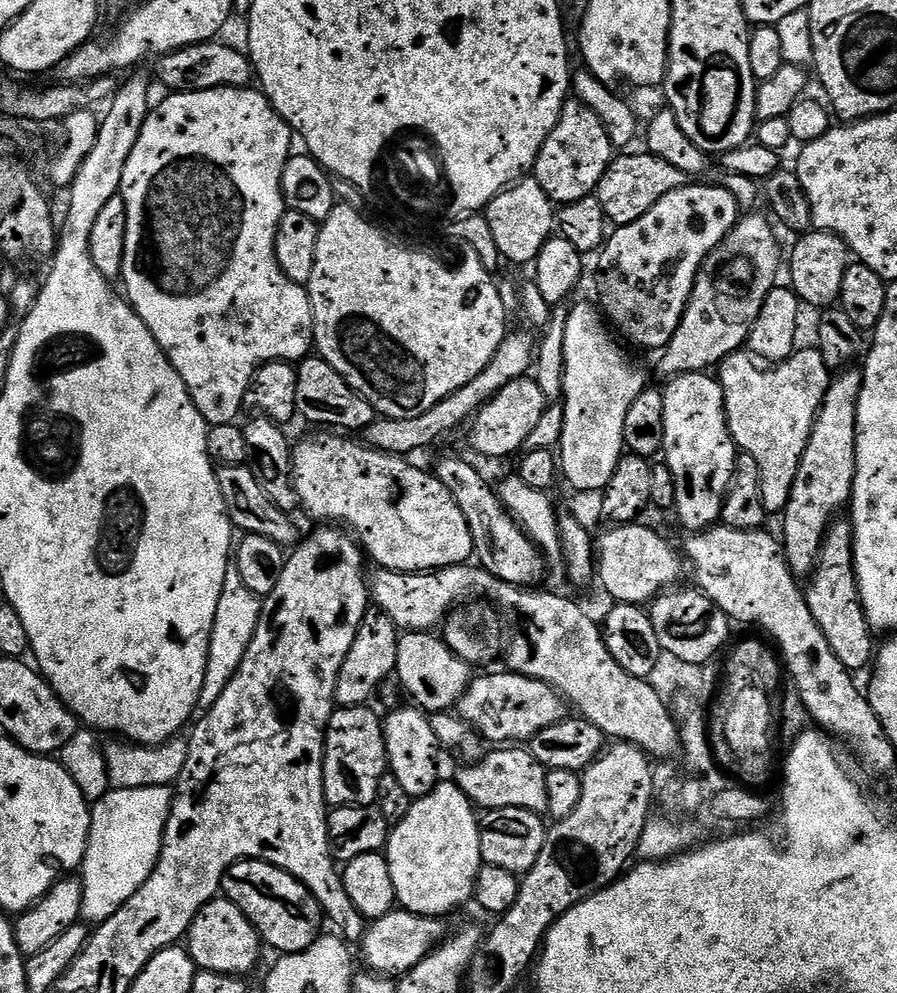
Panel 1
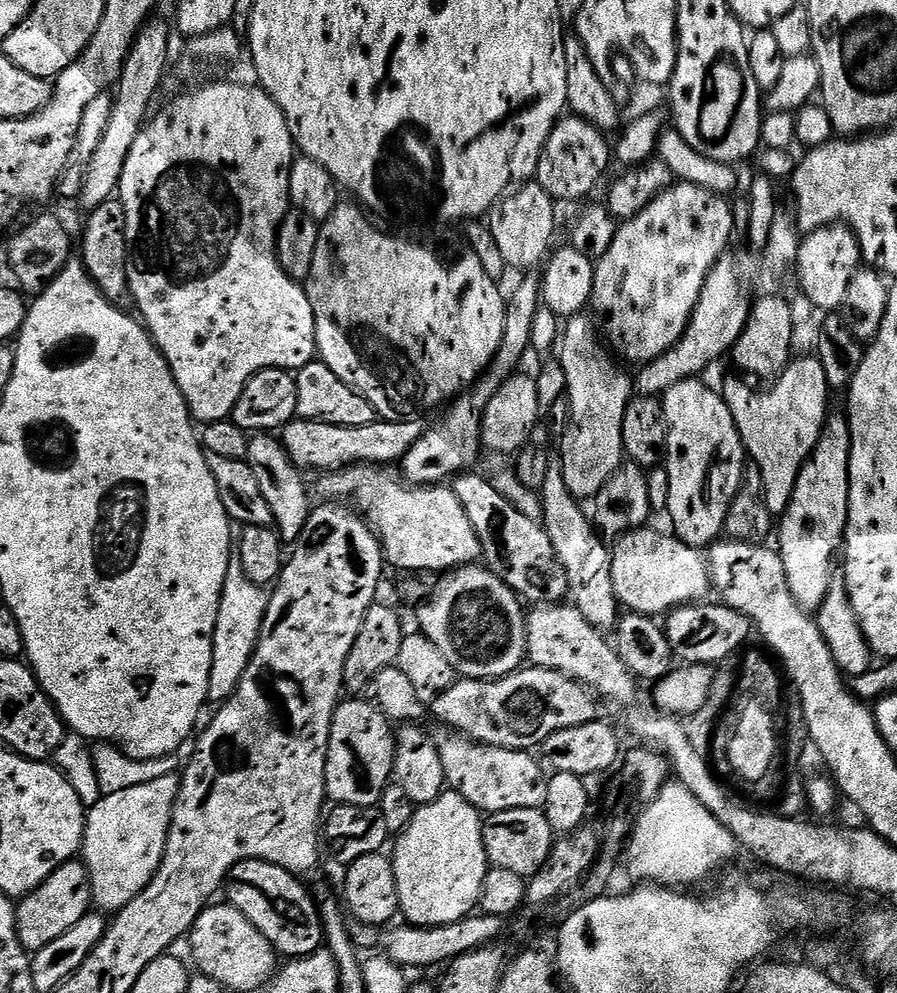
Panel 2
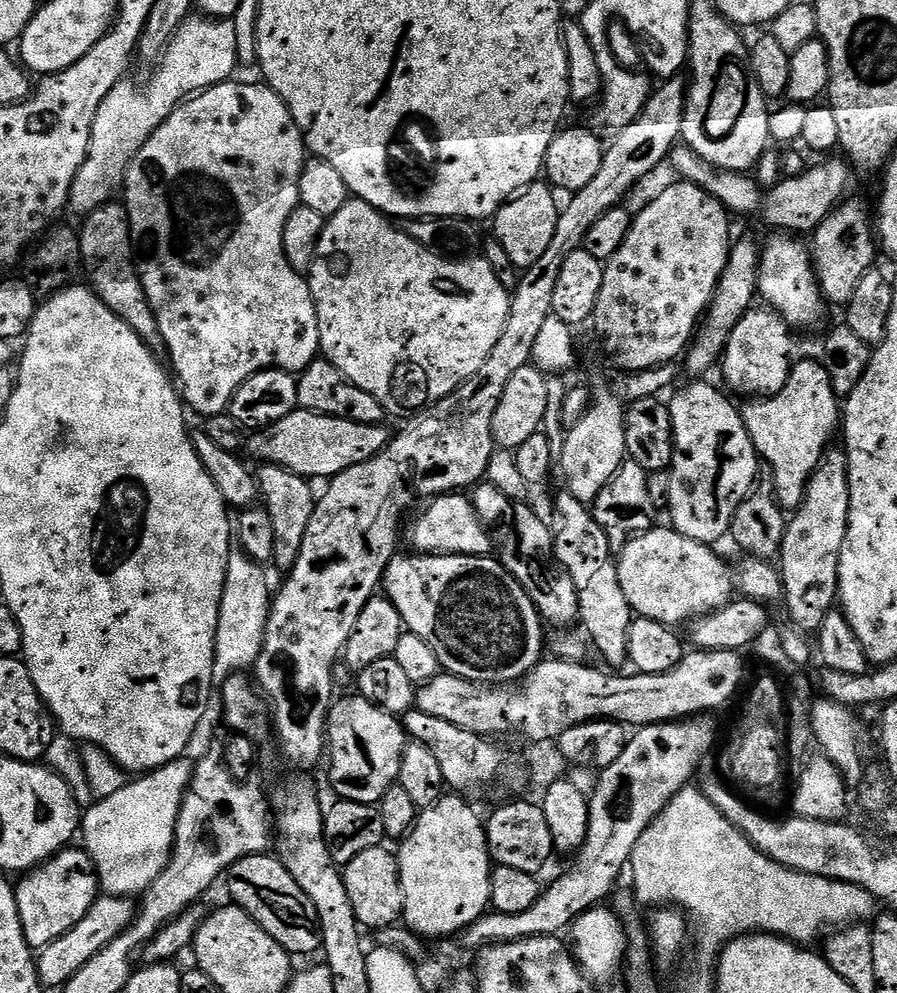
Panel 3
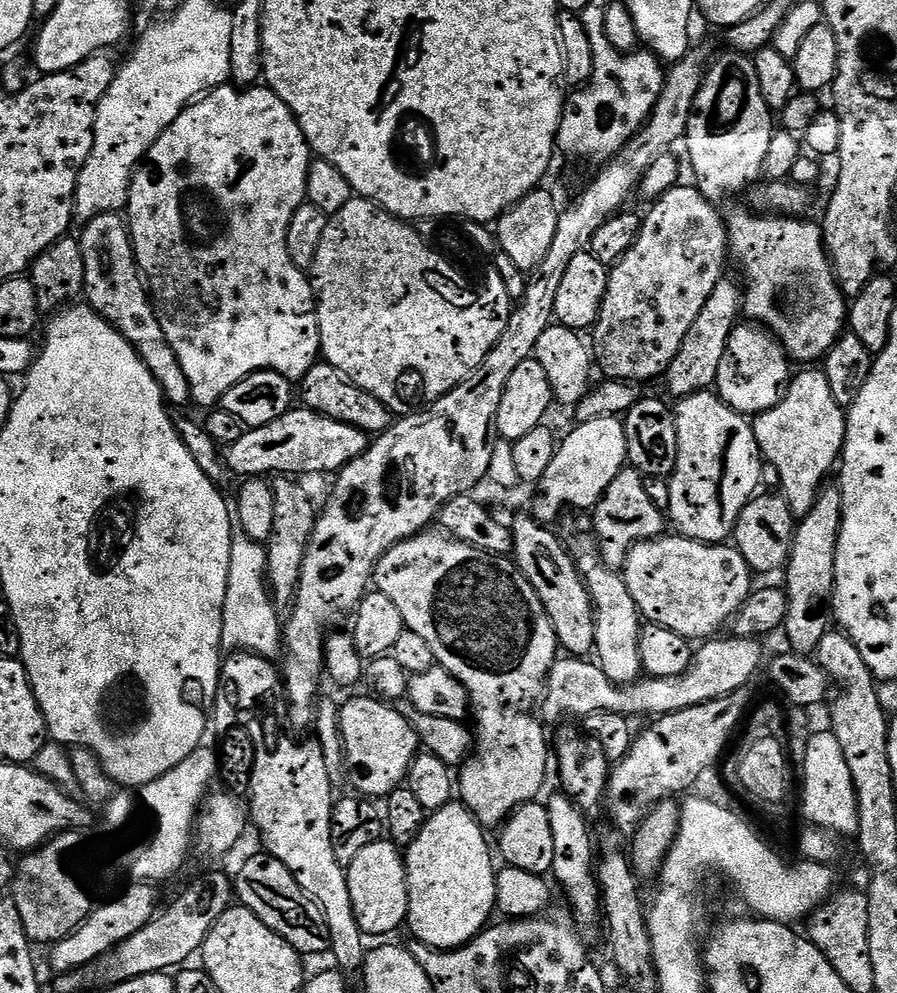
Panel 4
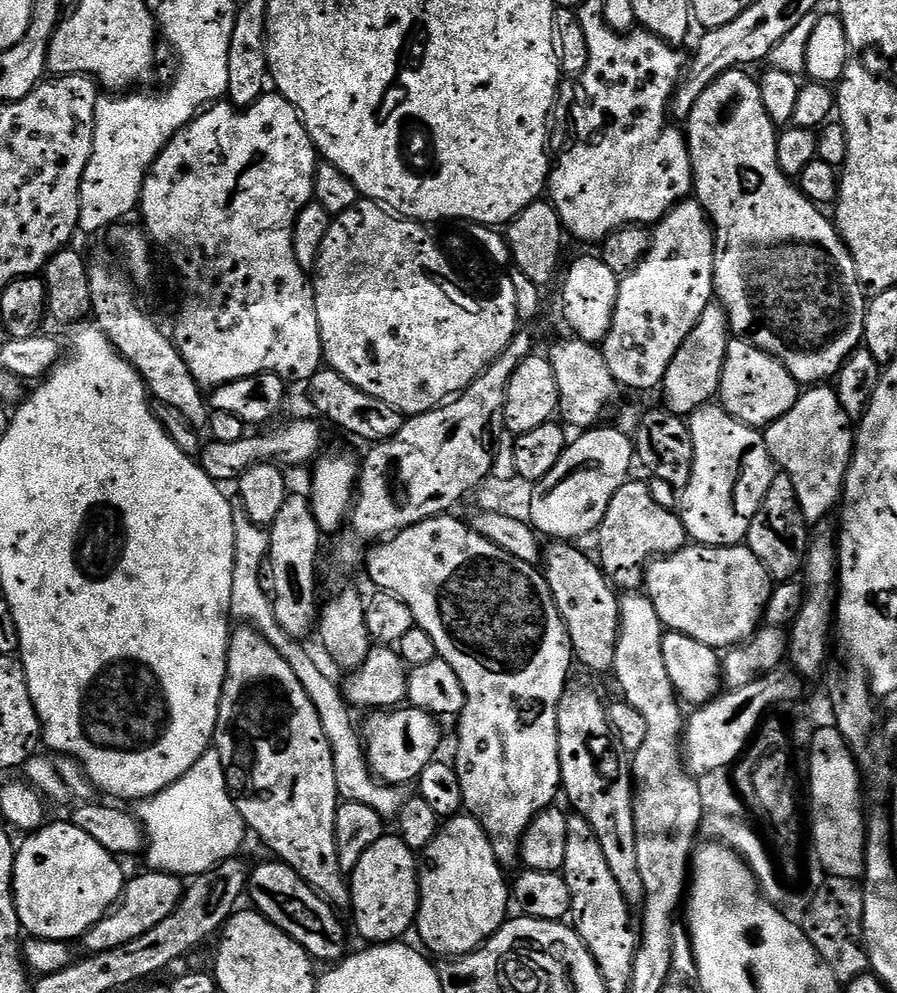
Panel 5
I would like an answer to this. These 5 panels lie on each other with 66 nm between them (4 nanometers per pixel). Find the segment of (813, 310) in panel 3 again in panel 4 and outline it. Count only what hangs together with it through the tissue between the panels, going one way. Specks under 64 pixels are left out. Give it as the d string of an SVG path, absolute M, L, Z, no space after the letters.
M732 212L727 213L726 216L730 256L731 259L736 259L737 266L744 271L744 276L742 275L743 315L749 316L752 319L749 321L763 326L775 336L793 361L823 361L845 331L850 304L828 258L821 225L804 220L808 218L748 212Z

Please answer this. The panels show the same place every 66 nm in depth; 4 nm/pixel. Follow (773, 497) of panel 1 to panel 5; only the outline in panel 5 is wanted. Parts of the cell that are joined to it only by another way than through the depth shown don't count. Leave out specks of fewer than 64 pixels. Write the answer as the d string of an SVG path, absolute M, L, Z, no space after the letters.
M828 386L801 391L791 410L767 425L762 435L773 465L784 468L787 483L796 491L800 513L809 525L815 526L832 507L835 509L841 503L844 479L852 461L854 428L835 391Z

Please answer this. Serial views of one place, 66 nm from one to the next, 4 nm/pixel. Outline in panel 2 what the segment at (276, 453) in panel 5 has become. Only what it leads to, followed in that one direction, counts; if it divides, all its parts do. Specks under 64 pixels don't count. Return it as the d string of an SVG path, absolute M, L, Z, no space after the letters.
M420 418L406 420L376 419L370 426L334 426L317 420L294 419L282 429L282 443L288 457L301 470L317 468L317 473L327 474L353 464L392 466L422 438L426 424Z

